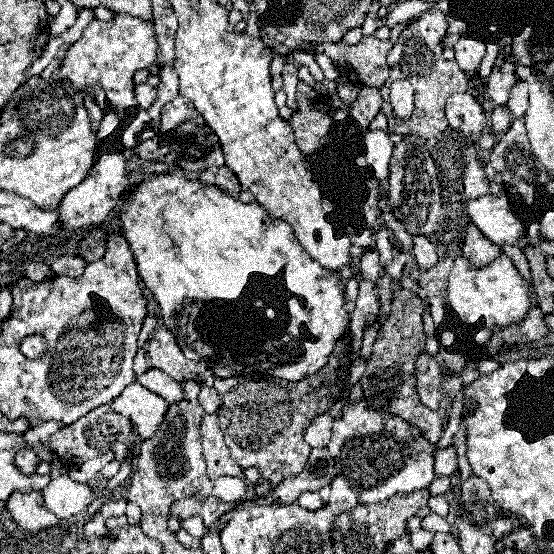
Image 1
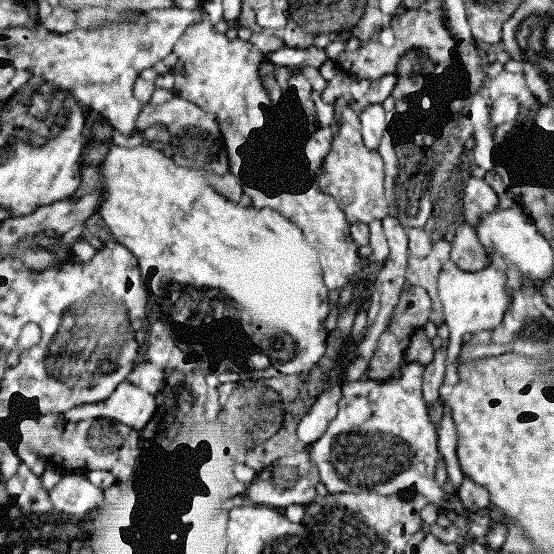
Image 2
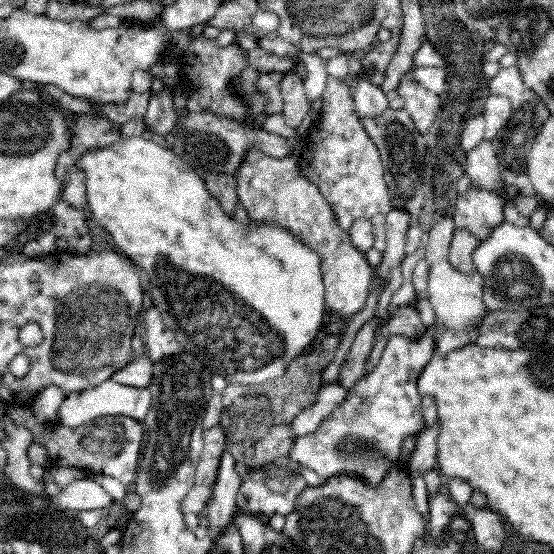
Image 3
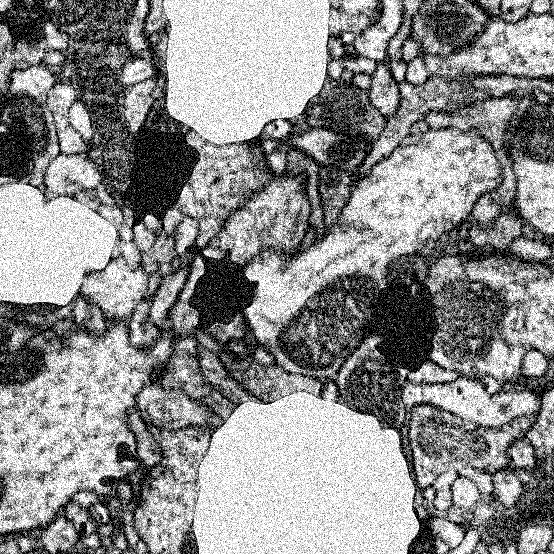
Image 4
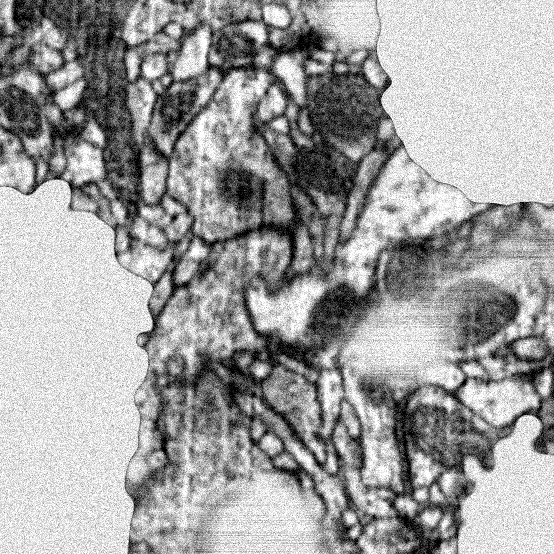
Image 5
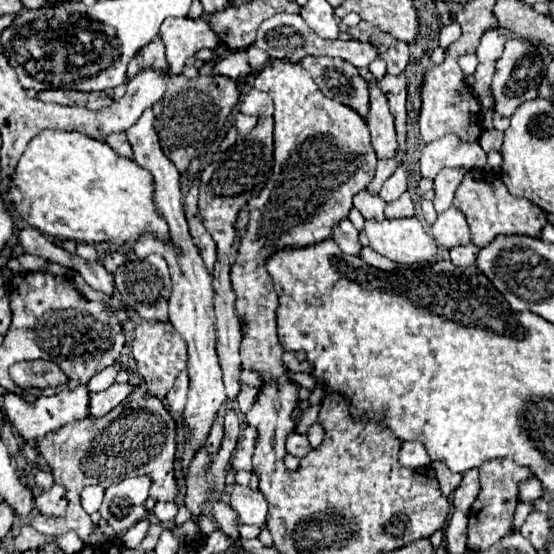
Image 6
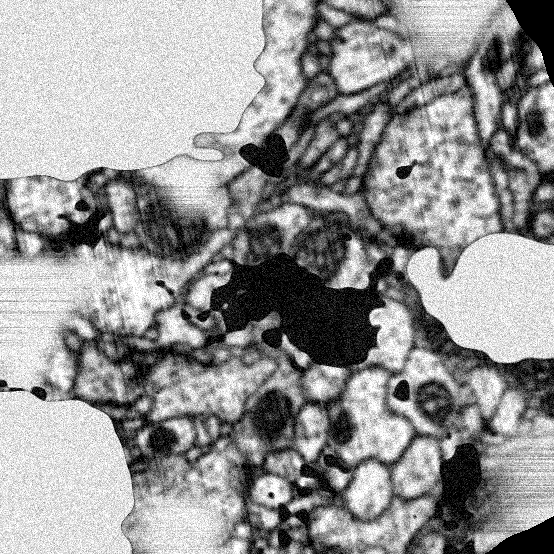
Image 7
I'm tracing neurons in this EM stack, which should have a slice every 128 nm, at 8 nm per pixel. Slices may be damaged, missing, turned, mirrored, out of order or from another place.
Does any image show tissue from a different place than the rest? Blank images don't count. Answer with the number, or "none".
7

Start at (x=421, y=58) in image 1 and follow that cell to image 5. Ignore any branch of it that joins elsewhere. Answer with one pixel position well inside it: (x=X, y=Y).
(x=140, y=99)

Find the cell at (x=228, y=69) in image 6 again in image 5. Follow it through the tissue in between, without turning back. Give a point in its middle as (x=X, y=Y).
(x=311, y=68)

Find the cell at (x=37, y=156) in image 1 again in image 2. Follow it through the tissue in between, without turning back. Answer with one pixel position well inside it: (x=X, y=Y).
(x=32, y=151)

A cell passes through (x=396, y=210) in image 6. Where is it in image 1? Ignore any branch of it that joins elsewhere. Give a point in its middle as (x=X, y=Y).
(x=425, y=255)

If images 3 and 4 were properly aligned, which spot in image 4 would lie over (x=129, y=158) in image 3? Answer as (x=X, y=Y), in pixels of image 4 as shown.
(x=424, y=158)

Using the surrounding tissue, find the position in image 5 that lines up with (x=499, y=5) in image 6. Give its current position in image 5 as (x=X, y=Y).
(x=26, y=31)

